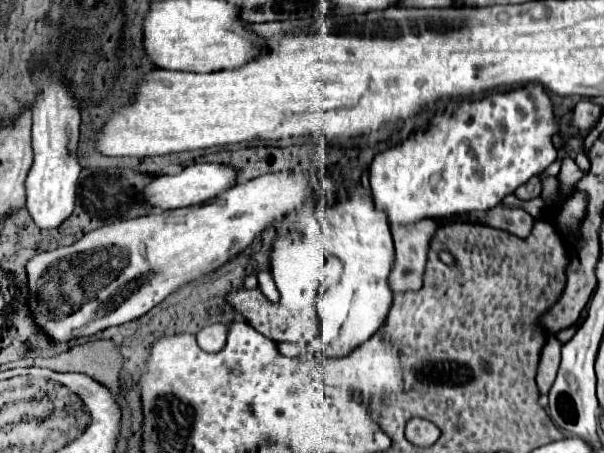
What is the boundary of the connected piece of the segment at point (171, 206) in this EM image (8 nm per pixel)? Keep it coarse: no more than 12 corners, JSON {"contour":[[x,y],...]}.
{"contour":[[193,164],[153,178],[143,200],[175,210],[235,184],[231,166]]}

